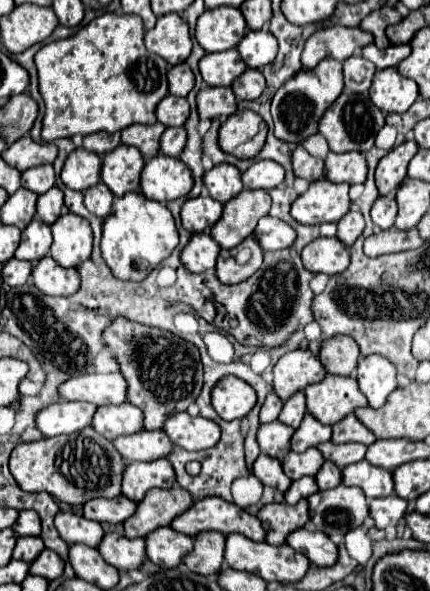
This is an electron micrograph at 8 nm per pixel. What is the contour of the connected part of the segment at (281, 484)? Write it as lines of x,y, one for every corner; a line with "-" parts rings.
260,454
258,460
254,462
254,468
252,468
252,474
266,486
272,486
280,492
286,492
292,484
292,480
284,474
282,466
280,466
280,460
276,458
270,458
266,454

